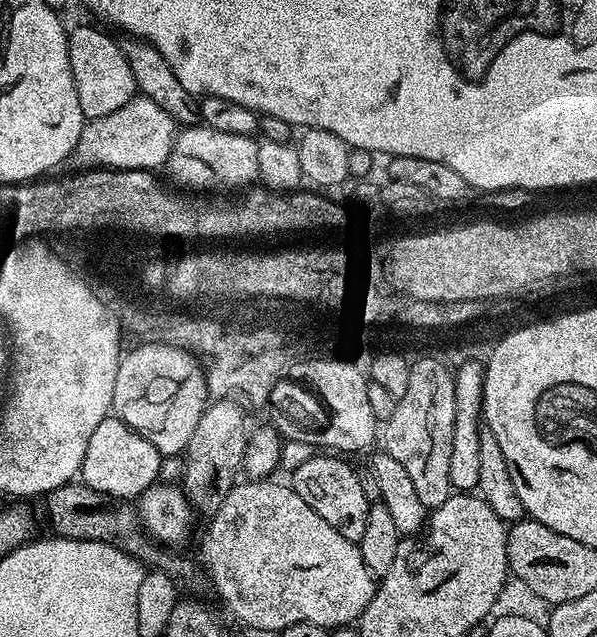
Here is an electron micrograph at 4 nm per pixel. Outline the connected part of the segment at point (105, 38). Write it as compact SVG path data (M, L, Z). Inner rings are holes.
M72 25L67 35L67 47L69 68L73 72L84 119L109 116L109 112L117 112L117 108L129 104L129 100L136 97L133 68L129 68L129 60L125 60L122 45L114 42L105 31L95 26Z

